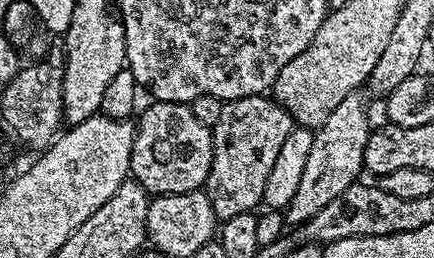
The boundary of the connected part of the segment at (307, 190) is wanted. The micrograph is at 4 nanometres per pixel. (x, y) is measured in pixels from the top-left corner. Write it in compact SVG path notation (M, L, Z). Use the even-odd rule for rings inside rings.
M357 92L346 96L330 117L326 124L322 124L312 136L310 153L306 160L302 180L294 191L294 200L286 207L286 222L295 228L310 220L314 212L322 212L330 200L335 200L346 188L350 188L361 177L364 170L364 156L370 133L368 126L368 102L363 93Z

